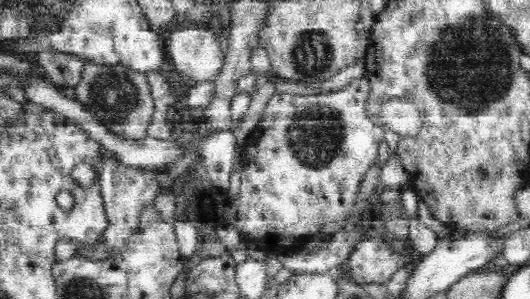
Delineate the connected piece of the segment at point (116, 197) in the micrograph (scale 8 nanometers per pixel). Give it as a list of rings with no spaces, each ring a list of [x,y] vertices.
[[[102,157],[102,167],[104,167],[104,171],[100,173],[99,178],[108,227],[98,242],[115,256],[125,249],[129,237],[139,226],[140,212],[144,205],[150,203],[162,191],[154,179],[154,170],[136,169],[136,167],[130,167],[126,164],[120,165],[118,161],[108,159],[108,157],[106,159]]]

